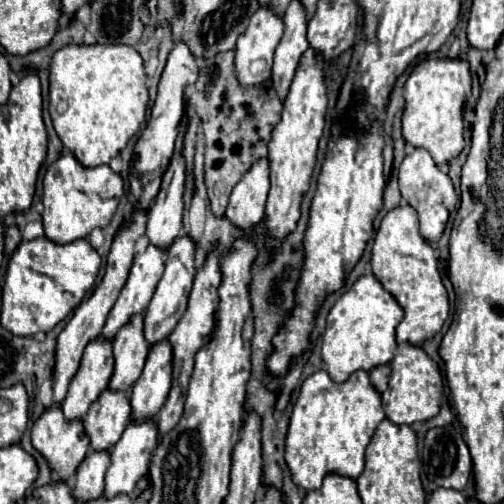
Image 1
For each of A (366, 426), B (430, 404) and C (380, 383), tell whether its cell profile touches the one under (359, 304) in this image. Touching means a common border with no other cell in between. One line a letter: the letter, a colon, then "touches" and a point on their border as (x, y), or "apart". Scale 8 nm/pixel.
A: touches (343, 380)
B: touches (395, 353)
C: touches (378, 364)

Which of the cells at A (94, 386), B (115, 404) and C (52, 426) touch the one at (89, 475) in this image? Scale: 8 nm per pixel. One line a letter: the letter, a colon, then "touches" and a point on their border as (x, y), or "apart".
A: apart
B: touches (99, 450)
C: touches (79, 464)

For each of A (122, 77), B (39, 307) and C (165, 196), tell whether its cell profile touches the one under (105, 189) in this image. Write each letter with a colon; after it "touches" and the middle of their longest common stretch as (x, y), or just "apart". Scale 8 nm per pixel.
A: touches (83, 164)
B: touches (65, 242)
C: apart

